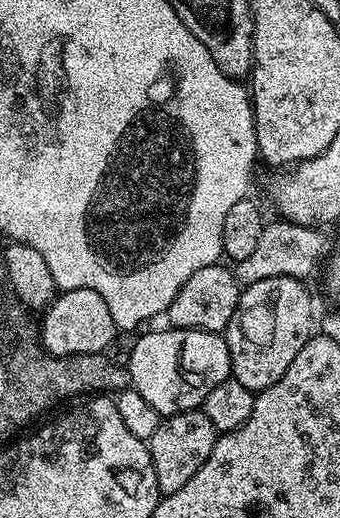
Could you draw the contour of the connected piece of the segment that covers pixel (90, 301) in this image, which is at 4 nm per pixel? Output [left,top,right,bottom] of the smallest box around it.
[40,289,118,355]

